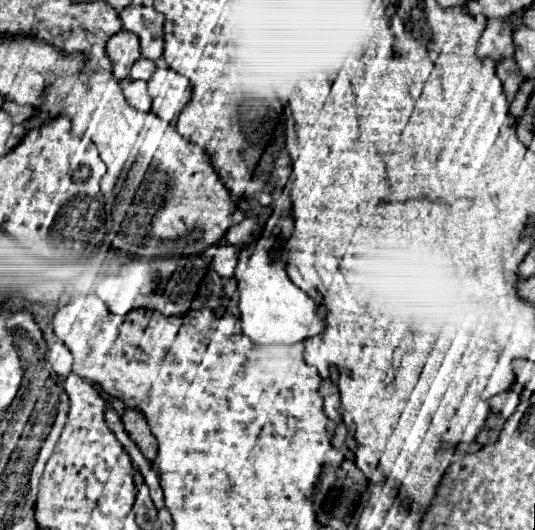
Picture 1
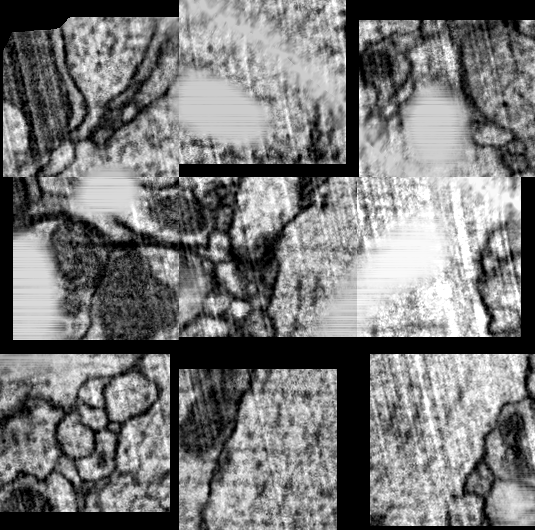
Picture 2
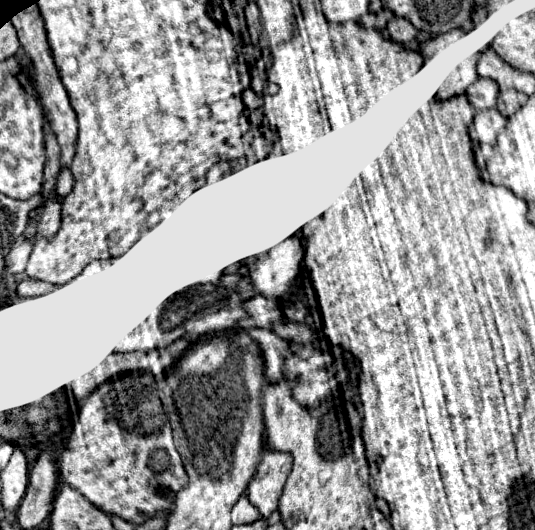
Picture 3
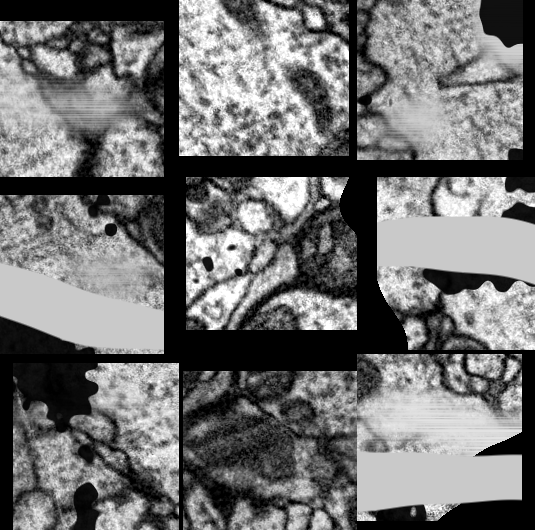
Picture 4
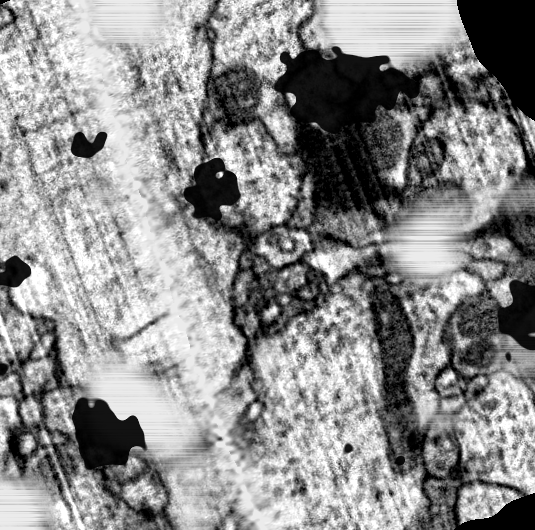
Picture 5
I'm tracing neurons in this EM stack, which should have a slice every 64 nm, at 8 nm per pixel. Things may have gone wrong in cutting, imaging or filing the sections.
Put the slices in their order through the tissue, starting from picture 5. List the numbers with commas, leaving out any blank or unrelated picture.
5, 4, 3, 2, 1

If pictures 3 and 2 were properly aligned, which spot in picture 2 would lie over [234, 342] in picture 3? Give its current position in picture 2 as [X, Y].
[186, 268]

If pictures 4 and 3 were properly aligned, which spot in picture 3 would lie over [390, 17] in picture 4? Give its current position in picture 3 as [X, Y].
[362, 52]

